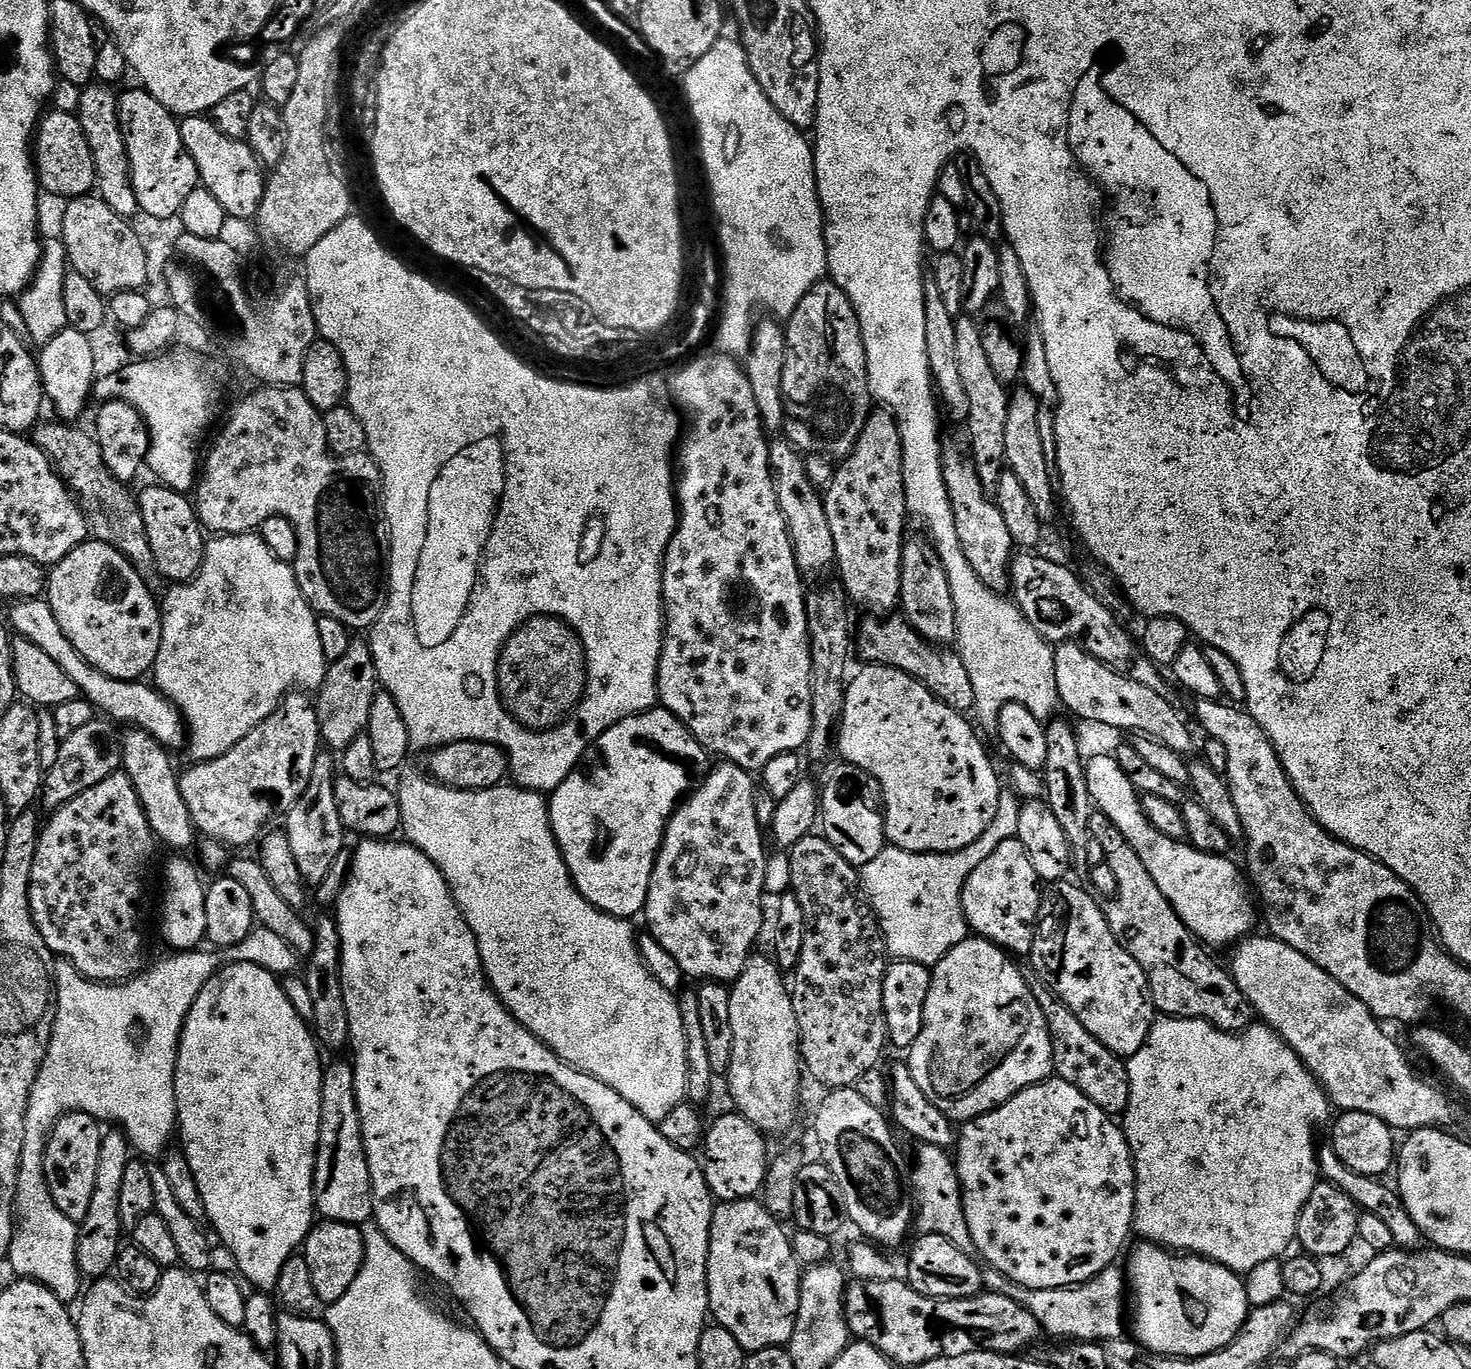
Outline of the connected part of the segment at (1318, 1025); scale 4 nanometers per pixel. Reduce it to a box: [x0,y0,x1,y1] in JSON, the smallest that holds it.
[1230,934,1452,1134]

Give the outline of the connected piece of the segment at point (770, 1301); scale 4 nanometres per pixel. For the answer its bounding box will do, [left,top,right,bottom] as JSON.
[708,1198,802,1353]

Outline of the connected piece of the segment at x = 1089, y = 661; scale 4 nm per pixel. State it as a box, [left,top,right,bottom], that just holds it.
[1054,642,1180,748]

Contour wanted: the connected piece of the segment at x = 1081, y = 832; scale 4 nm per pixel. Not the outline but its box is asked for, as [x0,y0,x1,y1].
[1042,719,1094,877]

